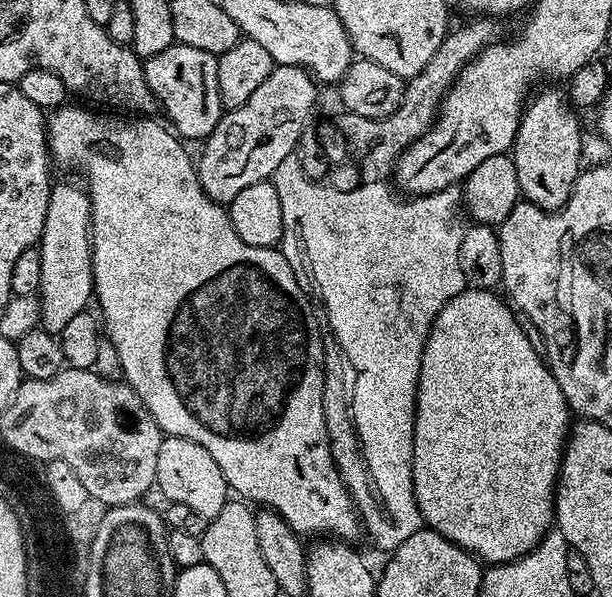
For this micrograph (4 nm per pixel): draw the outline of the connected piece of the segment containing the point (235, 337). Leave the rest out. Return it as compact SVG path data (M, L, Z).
M63 106L53 109L49 113L46 121L46 143L50 146L50 158L55 165L58 164L62 168L79 168L82 171L81 179L84 181L84 187L90 194L90 231L92 233L92 247L94 250L94 296L96 304L102 307L100 311L100 320L104 325L105 335L112 342L112 346L116 346L116 354L120 354L120 366L122 367L122 375L125 383L129 384L130 389L138 395L140 402L144 402L144 406L148 410L148 414L152 414L152 418L158 424L158 429L168 436L179 436L180 438L188 438L192 442L196 442L200 446L204 446L204 450L208 450L208 454L212 454L212 458L216 458L216 466L220 466L220 470L226 479L227 489L231 493L237 494L243 501L249 502L254 506L264 508L274 508L286 519L288 526L292 526L292 530L297 532L303 538L337 538L343 542L354 542L358 532L360 536L360 521L358 519L358 510L354 506L354 499L350 496L350 492L346 489L346 484L342 480L342 475L338 472L338 467L334 461L334 455L330 449L330 439L328 438L328 426L324 418L324 382L326 381L326 351L322 345L322 326L318 323L318 314L312 303L311 297L302 291L300 282L296 282L296 274L292 270L292 266L288 262L288 258L278 248L261 248L260 246L248 246L248 242L244 242L240 238L240 234L236 234L236 230L230 221L229 211L218 201L208 198L208 194L204 194L202 183L198 177L198 170L195 161L190 160L190 156L186 153L187 145L165 123L157 124L156 121L150 120L154 118L126 118L130 120L121 120L121 115L110 114L114 116L101 116L98 112L89 112L86 108L70 108L71 106Z

